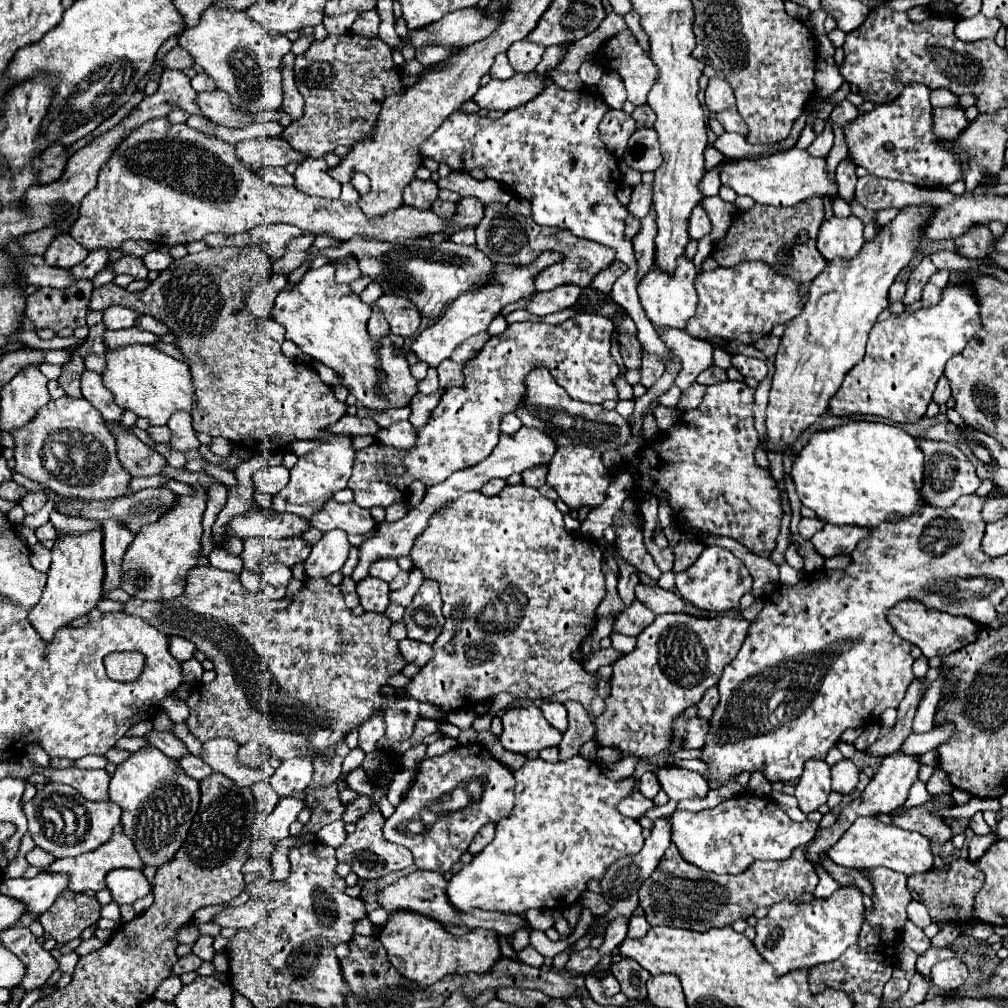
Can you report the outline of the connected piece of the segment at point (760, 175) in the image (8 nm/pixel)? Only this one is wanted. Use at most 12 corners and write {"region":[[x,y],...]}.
{"region":[[794,147],[728,161],[720,179],[756,203],[838,197],[826,159]]}

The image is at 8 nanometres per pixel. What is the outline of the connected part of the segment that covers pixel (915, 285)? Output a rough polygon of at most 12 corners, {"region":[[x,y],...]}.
{"region":[[930,257],[920,261],[908,279],[904,305],[920,301],[936,267]]}

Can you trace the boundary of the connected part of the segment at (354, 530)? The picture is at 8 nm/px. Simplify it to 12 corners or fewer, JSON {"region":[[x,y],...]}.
{"region":[[332,499],[312,515],[324,533],[362,535],[374,529],[368,509]]}

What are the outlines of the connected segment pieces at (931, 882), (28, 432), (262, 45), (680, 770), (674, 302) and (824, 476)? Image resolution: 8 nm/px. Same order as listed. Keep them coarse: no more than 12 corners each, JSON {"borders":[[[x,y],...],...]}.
{"borders":[[[968,859],[910,875],[932,919],[972,921],[984,875]],[[86,399],[12,431],[16,473],[64,499],[126,495],[132,475]],[[208,7],[182,45],[256,117],[280,109],[292,47],[244,11]],[[684,767],[652,771],[674,799],[704,799],[708,781]],[[682,257],[672,275],[638,285],[658,337],[686,329],[698,305],[694,263]],[[900,425],[814,433],[794,461],[820,521],[874,529],[926,505]]]}

